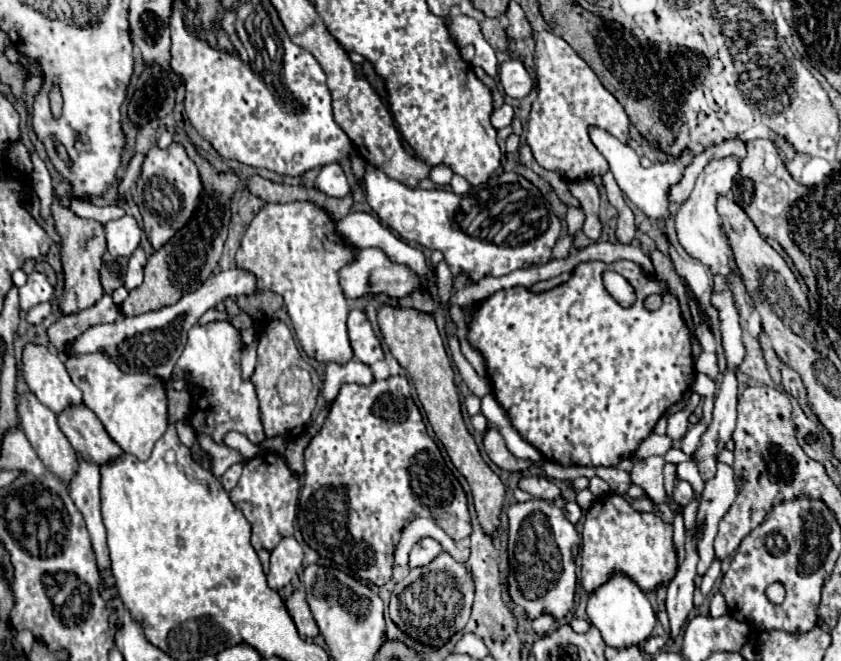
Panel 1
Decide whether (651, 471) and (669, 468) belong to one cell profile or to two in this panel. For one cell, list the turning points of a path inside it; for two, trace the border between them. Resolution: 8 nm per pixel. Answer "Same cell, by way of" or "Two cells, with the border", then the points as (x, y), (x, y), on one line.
Two cells, with the border (665, 462), (663, 468), (665, 489), (668, 495), (668, 499), (673, 501)

